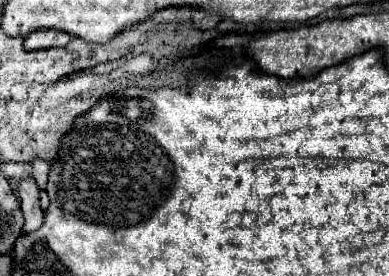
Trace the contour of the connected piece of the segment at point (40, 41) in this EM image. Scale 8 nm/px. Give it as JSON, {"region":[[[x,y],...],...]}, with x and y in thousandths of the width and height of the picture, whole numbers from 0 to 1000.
{"region":[[[129,101],[129,109],[98,109],[98,116],[82,116],[82,123],[62,145],[62,174],[67,174],[67,181],[139,174],[139,167],[170,167],[175,152],[180,152],[180,123]]]}

